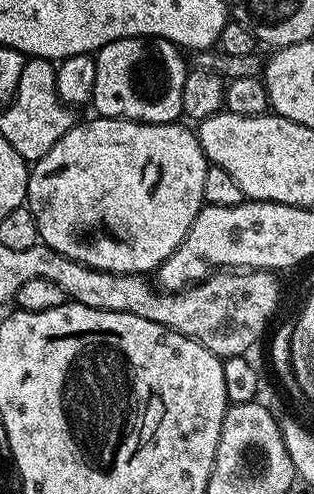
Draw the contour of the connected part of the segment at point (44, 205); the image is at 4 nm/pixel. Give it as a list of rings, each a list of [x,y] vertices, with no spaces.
[[[95,119],[88,120],[85,124],[77,123],[42,159],[31,165],[28,174],[26,207],[34,214],[34,222],[38,224],[40,243],[45,244],[50,250],[58,250],[58,254],[66,254],[66,258],[70,258],[74,262],[82,262],[86,266],[90,266],[94,270],[126,274],[127,276],[155,273],[156,269],[164,263],[164,260],[170,258],[170,254],[174,254],[177,246],[184,241],[194,218],[205,205],[202,185],[206,183],[206,174],[210,165],[200,145],[200,137],[193,129],[191,132],[187,128],[189,125],[184,122],[139,124],[137,120]]]

